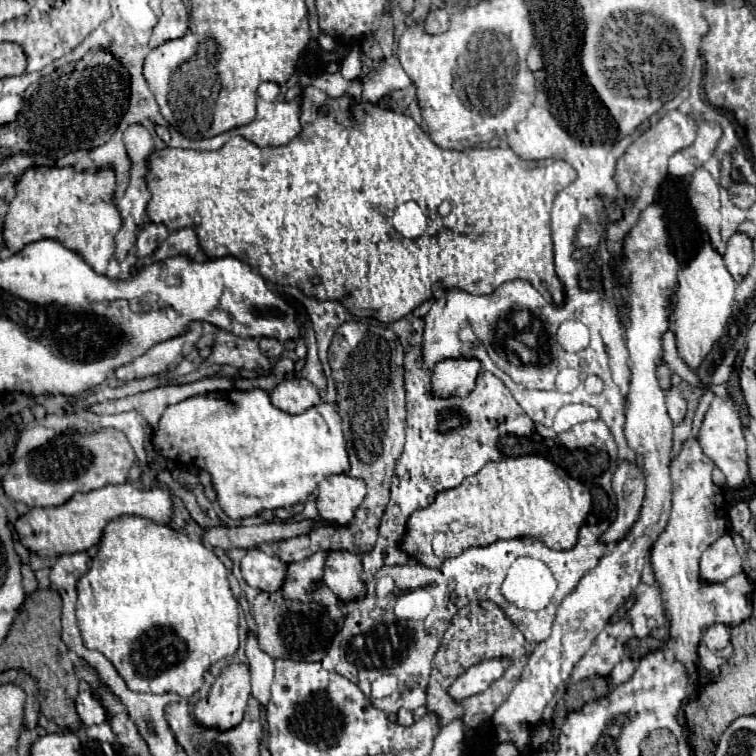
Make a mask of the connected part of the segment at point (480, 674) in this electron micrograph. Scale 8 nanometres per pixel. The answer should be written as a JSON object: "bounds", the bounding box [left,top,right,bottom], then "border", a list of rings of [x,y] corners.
{"bounds":[449,660,507,700],"border":[[[485,660],[477,666],[471,666],[465,674],[461,674],[453,686],[449,688],[449,694],[455,700],[463,700],[467,696],[479,694],[483,690],[489,688],[491,682],[495,682],[497,678],[501,678],[501,674],[507,668],[507,660]]]}

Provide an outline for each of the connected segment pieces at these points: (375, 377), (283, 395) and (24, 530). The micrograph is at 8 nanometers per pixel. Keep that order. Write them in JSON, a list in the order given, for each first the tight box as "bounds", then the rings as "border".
[{"bounds":[279,322,405,562],"border":[[[345,322],[337,328],[331,348],[329,364],[337,384],[337,408],[343,420],[343,434],[351,460],[349,476],[363,478],[367,496],[357,508],[347,526],[321,526],[313,534],[289,538],[279,542],[279,560],[297,562],[309,558],[319,550],[349,550],[355,554],[369,552],[377,542],[377,530],[383,510],[389,502],[389,486],[397,458],[405,444],[405,388],[403,388],[403,348],[399,338],[387,326],[371,326],[363,322]]]},{"bounds":[271,378,321,414],"border":[[[285,378],[273,392],[271,392],[271,402],[283,412],[289,414],[301,414],[311,406],[321,404],[319,390],[305,378]]]},{"bounds":[15,482,171,558],"border":[[[129,482],[117,486],[105,486],[99,490],[91,490],[87,494],[75,494],[61,506],[31,508],[29,512],[17,518],[15,530],[25,548],[29,548],[39,556],[53,558],[53,556],[61,556],[63,552],[65,554],[83,552],[99,544],[105,526],[121,516],[141,516],[157,524],[167,524],[171,520],[171,496],[161,488],[153,488],[145,492]]]}]

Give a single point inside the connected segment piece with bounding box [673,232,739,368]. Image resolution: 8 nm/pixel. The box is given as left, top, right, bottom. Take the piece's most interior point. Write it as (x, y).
(704, 304)

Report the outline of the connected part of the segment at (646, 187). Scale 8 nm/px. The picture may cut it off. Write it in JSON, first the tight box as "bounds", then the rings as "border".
{"bounds":[607,110,697,260],"border":[[[671,110],[667,112],[655,126],[651,126],[641,138],[637,138],[629,148],[627,152],[623,154],[623,158],[617,162],[617,182],[619,182],[619,190],[625,194],[625,198],[629,200],[637,200],[637,202],[629,202],[627,204],[627,216],[621,220],[621,222],[611,222],[607,224],[607,250],[611,254],[611,258],[615,260],[621,252],[621,242],[623,242],[623,236],[627,234],[627,230],[637,222],[639,218],[639,212],[655,202],[655,194],[661,186],[661,182],[665,180],[667,176],[667,160],[683,150],[683,148],[689,148],[697,138],[697,122],[691,118],[691,116],[685,116],[685,114],[679,114],[679,110]]]}

